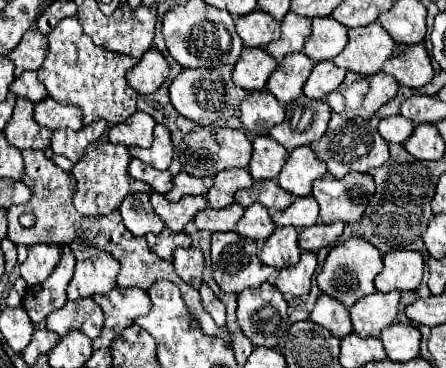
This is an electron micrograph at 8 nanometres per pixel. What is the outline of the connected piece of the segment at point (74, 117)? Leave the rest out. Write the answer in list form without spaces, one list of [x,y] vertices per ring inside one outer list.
[[[46,98],[34,106],[34,116],[40,126],[46,126],[50,130],[58,128],[82,128],[82,112],[78,106],[66,106],[58,104],[54,98]]]

